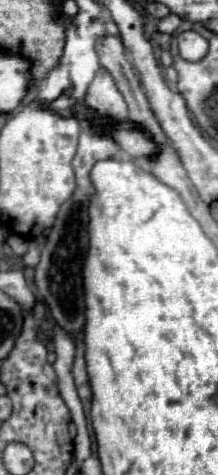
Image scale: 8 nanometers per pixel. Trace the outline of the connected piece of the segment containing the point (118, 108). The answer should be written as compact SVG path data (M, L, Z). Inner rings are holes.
M99 69L93 83L89 85L87 97L85 97L87 107L95 109L99 115L109 117L113 121L125 121L127 119L127 103L123 95L119 93L115 79L107 69Z

